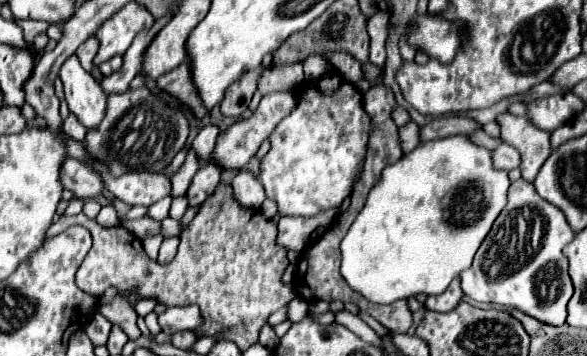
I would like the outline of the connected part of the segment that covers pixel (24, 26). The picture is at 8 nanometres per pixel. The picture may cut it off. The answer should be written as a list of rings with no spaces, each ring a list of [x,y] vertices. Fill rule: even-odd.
[[[22,19],[22,21],[16,21],[16,23],[24,31],[24,41],[26,43],[32,43],[36,35],[46,33],[46,29],[48,29],[46,21],[36,21],[36,19]]]

